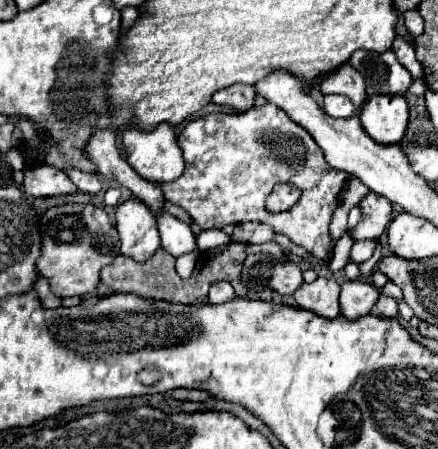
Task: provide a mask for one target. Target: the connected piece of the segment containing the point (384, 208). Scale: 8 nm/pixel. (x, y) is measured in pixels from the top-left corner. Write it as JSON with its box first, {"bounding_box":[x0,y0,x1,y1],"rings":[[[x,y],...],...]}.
{"bounding_box":[351,194,393,240],"rings":[[[369,194],[369,198],[365,198],[365,204],[361,204],[361,210],[363,210],[363,218],[351,230],[355,240],[379,238],[385,232],[385,226],[393,220],[391,202],[377,194]]]}

